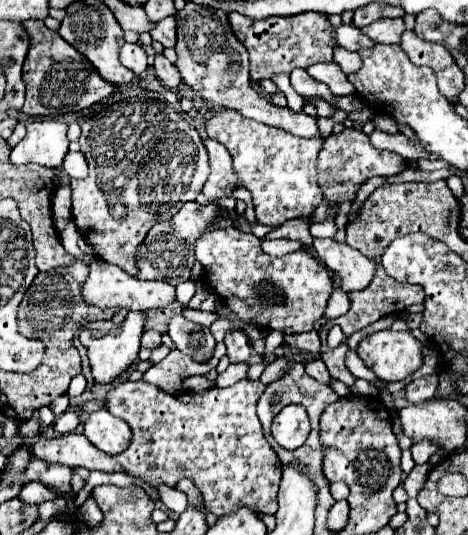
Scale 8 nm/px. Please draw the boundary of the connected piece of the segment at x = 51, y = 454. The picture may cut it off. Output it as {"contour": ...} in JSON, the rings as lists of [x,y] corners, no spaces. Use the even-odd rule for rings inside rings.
{"contour":[[[242,379],[234,383],[232,387],[212,387],[202,393],[180,393],[180,395],[168,395],[160,391],[156,385],[150,385],[146,381],[126,381],[106,395],[105,407],[116,417],[123,419],[132,429],[134,441],[128,447],[128,451],[120,455],[104,455],[96,453],[94,445],[88,443],[86,437],[80,437],[76,433],[62,435],[56,439],[38,437],[38,441],[32,447],[32,453],[38,459],[50,461],[50,463],[62,463],[68,467],[82,465],[90,471],[104,471],[104,473],[126,473],[132,477],[142,477],[150,487],[158,489],[158,485],[176,487],[178,481],[190,479],[196,483],[196,487],[202,493],[204,507],[212,513],[230,515],[232,511],[240,507],[248,507],[252,513],[268,513],[274,515],[278,509],[277,494],[282,476],[282,465],[274,449],[264,437],[260,419],[256,415],[256,403],[260,395],[264,393],[266,385],[262,381],[250,381]]]}

